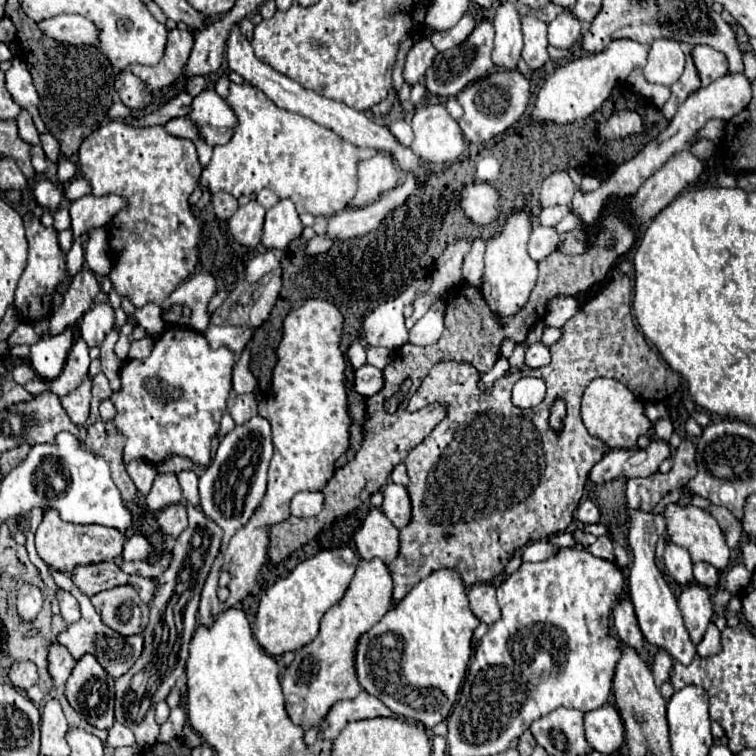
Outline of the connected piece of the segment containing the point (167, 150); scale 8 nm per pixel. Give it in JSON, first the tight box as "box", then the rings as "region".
{"box":[77,120,201,308],"region":[[[109,120],[83,140],[77,156],[77,166],[81,176],[89,182],[93,196],[117,194],[127,200],[127,206],[105,226],[113,260],[111,272],[107,276],[113,284],[113,290],[121,298],[129,298],[135,308],[141,308],[149,302],[161,306],[163,300],[181,284],[181,280],[189,278],[195,272],[195,266],[199,262],[197,244],[201,222],[191,212],[189,204],[189,196],[197,188],[201,176],[201,164],[195,144],[191,140],[167,134],[163,126],[133,128],[121,120]]]}

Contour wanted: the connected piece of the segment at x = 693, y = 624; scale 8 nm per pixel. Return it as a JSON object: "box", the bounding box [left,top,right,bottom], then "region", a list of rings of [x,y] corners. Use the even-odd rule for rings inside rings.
{"box":[679,584,713,644],"region":[[[691,584],[683,588],[679,596],[679,608],[685,618],[685,628],[693,644],[699,644],[705,636],[705,630],[713,618],[711,592],[699,584]]]}

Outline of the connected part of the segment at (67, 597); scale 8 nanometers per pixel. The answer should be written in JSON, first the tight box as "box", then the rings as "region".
{"box":[55,588,79,624],"region":[[[57,588],[55,598],[57,598],[59,606],[61,606],[61,616],[63,616],[63,620],[65,620],[67,624],[77,622],[77,620],[79,620],[79,604],[77,604],[77,600],[75,600],[69,592],[65,592],[65,590],[61,590],[61,588]]]}

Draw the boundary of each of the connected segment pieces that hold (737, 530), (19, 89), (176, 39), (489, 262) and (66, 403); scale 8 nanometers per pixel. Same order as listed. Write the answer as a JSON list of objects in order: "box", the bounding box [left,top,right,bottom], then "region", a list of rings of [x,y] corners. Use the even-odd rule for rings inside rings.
[{"box":[705,506,741,550],"region":[[[709,506],[705,508],[717,522],[719,526],[723,528],[725,532],[725,538],[727,546],[733,550],[737,544],[739,544],[739,536],[741,536],[741,522],[737,518],[733,518],[733,514],[727,510],[727,508],[719,508],[719,506]]]},{"box":[5,58,47,132],"region":[[[21,58],[13,59],[11,68],[5,72],[5,86],[7,86],[7,92],[11,94],[11,98],[31,114],[37,130],[47,132],[47,128],[37,112],[37,106],[39,106],[37,90],[33,86],[27,64]]]},{"box":[127,30,193,92],"region":[[[171,30],[165,56],[155,66],[129,66],[127,70],[139,76],[147,86],[149,92],[161,92],[163,88],[175,84],[183,74],[183,68],[189,60],[193,48],[193,32],[191,30]]]},{"box":[483,206,537,316],"region":[[[523,206],[519,212],[511,212],[501,226],[497,236],[491,236],[485,244],[485,268],[483,268],[483,296],[491,310],[501,316],[513,316],[519,312],[525,302],[529,300],[529,294],[537,280],[537,262],[527,252],[527,242],[533,230],[531,210],[529,206]]]},{"box":[61,378,91,428],"region":[[[85,378],[77,390],[61,398],[61,404],[67,410],[71,422],[79,428],[83,428],[85,420],[89,418],[89,402],[91,402],[91,378]]]}]

